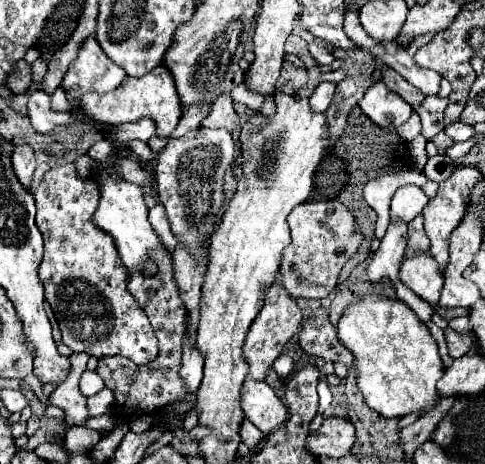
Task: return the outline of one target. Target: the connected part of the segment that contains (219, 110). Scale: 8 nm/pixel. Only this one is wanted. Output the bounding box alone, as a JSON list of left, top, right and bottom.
[201,96,239,132]

